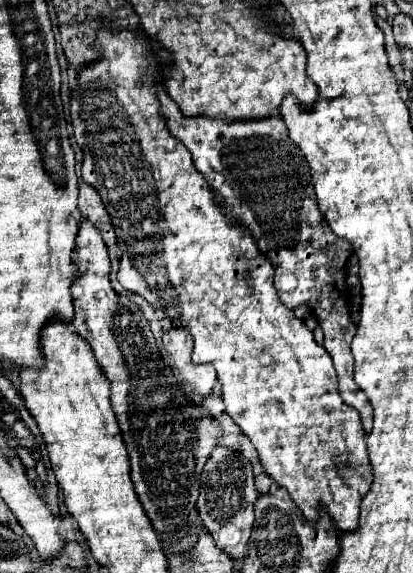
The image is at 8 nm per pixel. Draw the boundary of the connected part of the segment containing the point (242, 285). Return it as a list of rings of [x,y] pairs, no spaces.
[[[109,29],[99,31],[97,49],[101,51],[101,59],[87,65],[79,73],[77,87],[71,91],[71,123],[73,123],[75,141],[83,149],[83,155],[85,155],[83,169],[81,169],[83,179],[87,181],[87,185],[93,185],[97,189],[97,193],[101,195],[103,205],[105,205],[105,209],[107,209],[107,213],[113,221],[115,233],[117,233],[117,245],[121,249],[121,265],[119,265],[119,275],[117,275],[119,283],[125,289],[129,289],[131,293],[137,293],[143,299],[147,299],[155,309],[165,311],[177,325],[185,325],[193,333],[193,339],[195,339],[193,361],[195,363],[211,363],[217,369],[219,381],[223,385],[223,401],[225,401],[229,417],[251,439],[267,475],[279,487],[287,489],[293,503],[303,511],[305,519],[313,525],[319,519],[319,513],[325,511],[331,517],[333,527],[337,531],[343,531],[343,533],[355,531],[357,523],[359,523],[359,507],[361,507],[363,497],[369,493],[369,487],[373,483],[373,473],[371,473],[369,459],[367,459],[365,431],[363,431],[363,425],[359,421],[359,413],[341,399],[337,373],[335,373],[335,367],[333,367],[333,361],[331,361],[329,353],[321,345],[315,343],[313,333],[307,329],[307,325],[301,319],[297,319],[293,315],[293,311],[287,311],[285,307],[281,307],[277,291],[273,289],[273,265],[269,265],[265,261],[265,257],[261,257],[261,253],[257,253],[257,247],[253,245],[253,237],[245,235],[245,231],[239,225],[229,225],[229,221],[225,221],[225,211],[221,209],[221,205],[215,203],[215,197],[213,197],[213,191],[209,189],[209,183],[201,177],[201,173],[197,173],[197,169],[191,161],[191,153],[185,149],[185,145],[181,145],[181,141],[171,137],[171,133],[167,131],[165,121],[159,115],[159,101],[155,97],[157,71],[159,71],[157,63],[159,63],[159,57],[167,59],[165,51],[155,53],[151,41],[147,41],[139,33],[133,33],[133,31],[111,33]]]

